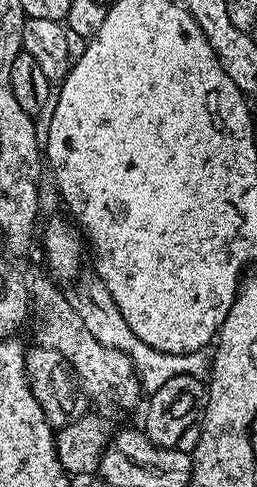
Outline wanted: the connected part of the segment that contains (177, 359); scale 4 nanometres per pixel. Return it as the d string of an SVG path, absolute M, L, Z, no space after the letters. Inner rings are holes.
M82 273L80 278L74 281L73 288L75 289L75 306L79 306L79 315L85 328L89 328L89 332L93 332L93 336L97 336L101 344L105 344L111 350L118 350L129 359L139 379L139 385L144 391L158 390L167 380L182 374L191 374L197 379L202 379L208 373L209 358L206 353L166 354L149 348L149 344L137 340L129 324L125 324L117 304L113 304L113 298L109 296L108 289L99 278L95 277L94 273Z

